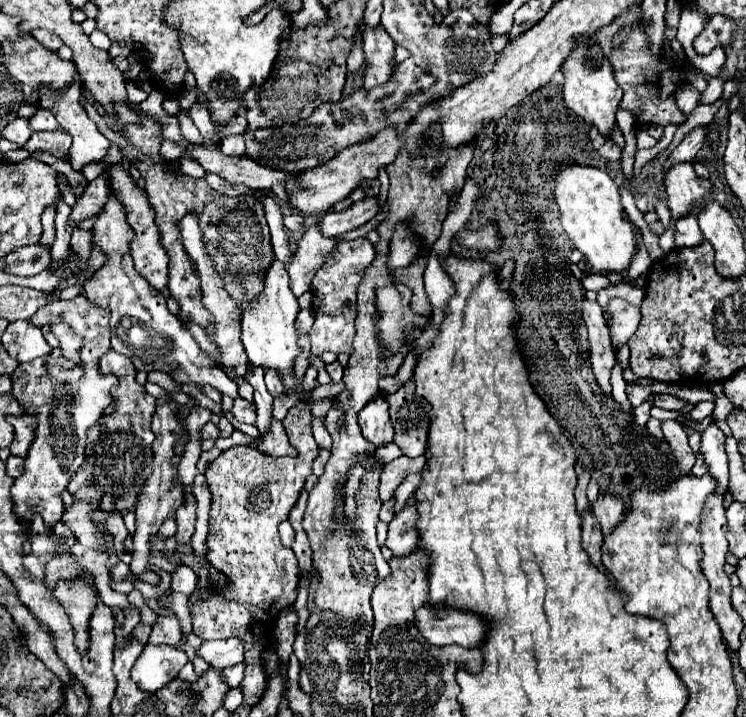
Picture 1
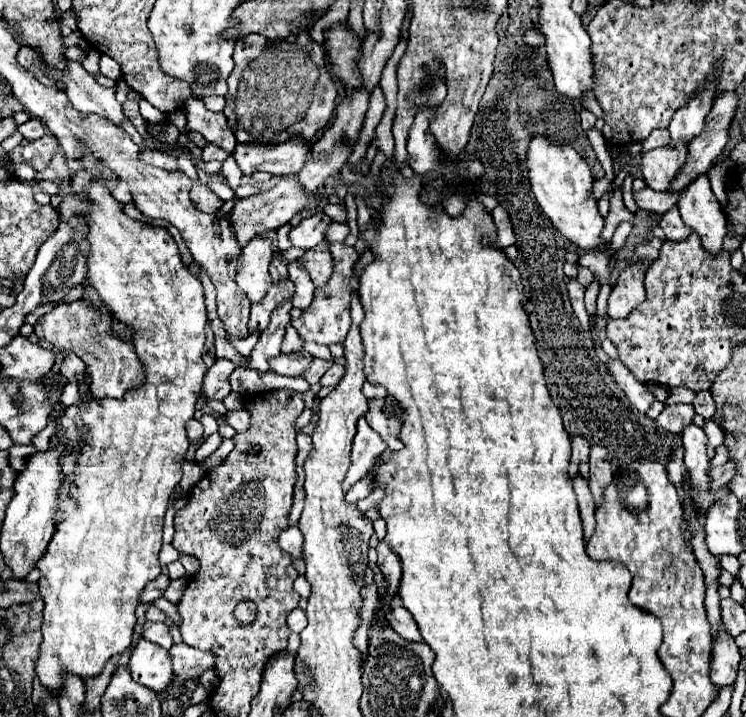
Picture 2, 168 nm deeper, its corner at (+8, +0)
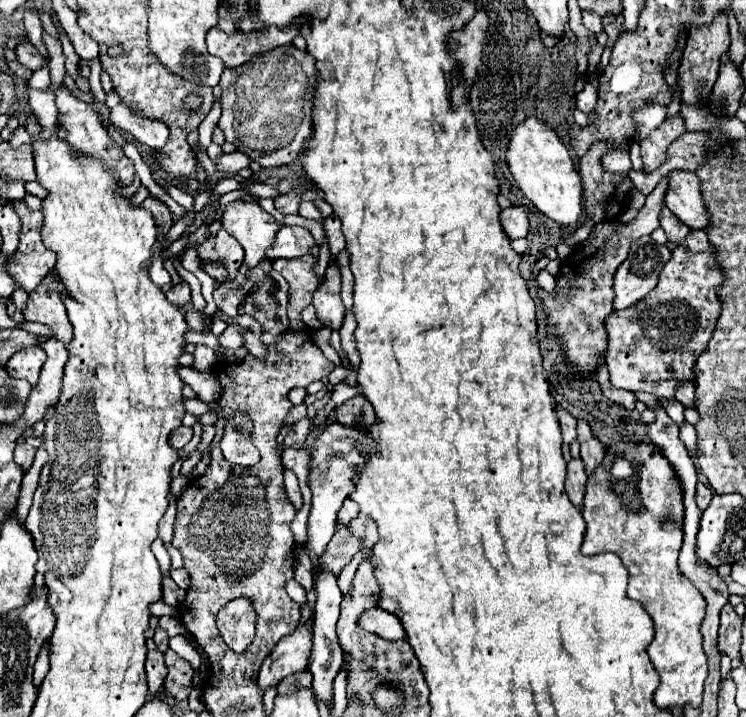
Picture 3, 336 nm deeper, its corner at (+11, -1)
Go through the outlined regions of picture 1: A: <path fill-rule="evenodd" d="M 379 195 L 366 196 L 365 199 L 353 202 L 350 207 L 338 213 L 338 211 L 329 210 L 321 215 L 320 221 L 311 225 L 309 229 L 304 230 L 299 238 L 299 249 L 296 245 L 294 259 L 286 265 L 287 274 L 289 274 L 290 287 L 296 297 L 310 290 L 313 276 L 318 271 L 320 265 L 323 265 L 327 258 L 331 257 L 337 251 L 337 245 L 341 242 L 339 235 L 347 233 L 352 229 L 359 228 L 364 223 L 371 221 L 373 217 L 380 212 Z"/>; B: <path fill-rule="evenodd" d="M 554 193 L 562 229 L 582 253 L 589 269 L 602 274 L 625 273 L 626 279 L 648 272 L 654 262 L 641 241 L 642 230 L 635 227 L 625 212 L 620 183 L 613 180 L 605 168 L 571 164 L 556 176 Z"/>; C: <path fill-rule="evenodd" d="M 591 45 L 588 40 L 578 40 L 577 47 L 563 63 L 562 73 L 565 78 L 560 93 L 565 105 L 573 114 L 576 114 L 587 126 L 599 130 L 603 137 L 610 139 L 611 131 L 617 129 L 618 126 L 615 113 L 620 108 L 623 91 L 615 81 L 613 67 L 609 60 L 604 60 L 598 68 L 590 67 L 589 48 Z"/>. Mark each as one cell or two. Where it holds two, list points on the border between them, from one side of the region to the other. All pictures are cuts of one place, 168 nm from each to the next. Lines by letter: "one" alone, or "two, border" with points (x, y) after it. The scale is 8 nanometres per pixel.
A: two, border (319, 222), (319, 229), (324, 234), (328, 237), (336, 237)
B: two, border (641, 241), (638, 244), (636, 253), (630, 260), (626, 272)
C: one

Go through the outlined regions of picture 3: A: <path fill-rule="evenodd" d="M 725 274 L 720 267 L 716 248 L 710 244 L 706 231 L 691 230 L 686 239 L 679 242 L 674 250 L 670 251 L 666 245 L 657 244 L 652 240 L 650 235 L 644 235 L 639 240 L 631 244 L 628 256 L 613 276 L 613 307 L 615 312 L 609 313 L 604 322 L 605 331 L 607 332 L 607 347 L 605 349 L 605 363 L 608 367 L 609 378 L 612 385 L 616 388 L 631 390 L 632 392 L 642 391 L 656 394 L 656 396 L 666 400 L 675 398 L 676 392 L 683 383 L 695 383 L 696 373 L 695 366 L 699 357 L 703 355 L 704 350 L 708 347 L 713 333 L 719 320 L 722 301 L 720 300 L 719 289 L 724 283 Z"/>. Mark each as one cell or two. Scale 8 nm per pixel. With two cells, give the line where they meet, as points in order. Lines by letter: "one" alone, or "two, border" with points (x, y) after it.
A: two, border (671, 251), (670, 256), (660, 269), (657, 281), (651, 290), (629, 307), (615, 311)

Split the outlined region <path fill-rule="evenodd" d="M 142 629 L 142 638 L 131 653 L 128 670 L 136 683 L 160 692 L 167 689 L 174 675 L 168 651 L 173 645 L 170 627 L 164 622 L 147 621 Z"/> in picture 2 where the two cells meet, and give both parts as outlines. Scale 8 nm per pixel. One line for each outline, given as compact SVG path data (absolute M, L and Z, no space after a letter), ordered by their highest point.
M147 621L142 629L142 638L152 641L152 643L163 647L163 649L168 650L173 645L173 639L170 635L170 627L164 622L152 623L152 621Z
M140 638L130 657L128 670L136 683L155 692L163 691L171 684L174 673L167 649Z

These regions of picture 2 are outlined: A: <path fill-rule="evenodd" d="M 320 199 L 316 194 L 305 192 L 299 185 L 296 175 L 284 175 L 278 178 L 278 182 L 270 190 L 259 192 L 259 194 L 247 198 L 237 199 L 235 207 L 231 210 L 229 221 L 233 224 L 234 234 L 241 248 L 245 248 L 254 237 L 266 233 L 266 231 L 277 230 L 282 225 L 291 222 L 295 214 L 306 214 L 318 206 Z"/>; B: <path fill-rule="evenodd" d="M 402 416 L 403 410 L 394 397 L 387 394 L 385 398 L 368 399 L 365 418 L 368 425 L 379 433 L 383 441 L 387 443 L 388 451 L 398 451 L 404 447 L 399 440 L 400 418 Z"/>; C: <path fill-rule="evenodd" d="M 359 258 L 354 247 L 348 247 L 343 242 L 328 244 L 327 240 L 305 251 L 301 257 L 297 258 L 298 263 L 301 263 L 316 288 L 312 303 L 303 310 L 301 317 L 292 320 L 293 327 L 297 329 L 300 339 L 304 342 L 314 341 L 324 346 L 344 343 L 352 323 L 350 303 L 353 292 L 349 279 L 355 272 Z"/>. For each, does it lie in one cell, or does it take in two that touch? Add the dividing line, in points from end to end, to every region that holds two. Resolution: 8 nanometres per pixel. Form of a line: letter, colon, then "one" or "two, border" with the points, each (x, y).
A: one
B: one
C: two, border (330, 244), (328, 248), (333, 262), (333, 269), (326, 284), (316, 290)

